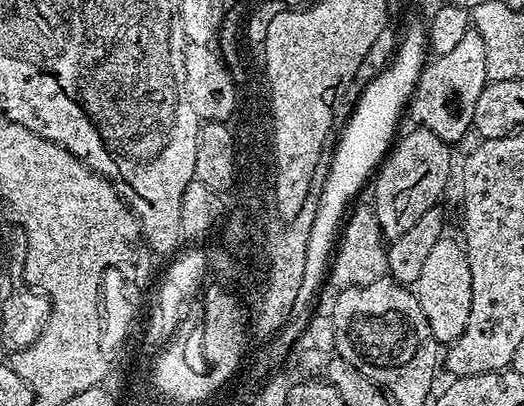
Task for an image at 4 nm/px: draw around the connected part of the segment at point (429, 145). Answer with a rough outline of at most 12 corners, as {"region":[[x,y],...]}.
{"region":[[418,126],[373,180],[388,241],[440,203],[452,145]]}

